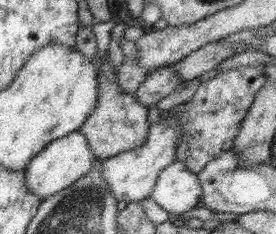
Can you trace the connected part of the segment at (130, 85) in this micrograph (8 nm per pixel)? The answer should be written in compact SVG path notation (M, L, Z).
M119 41L123 60L117 70L117 88L121 93L133 95L148 73L137 64L137 49L134 41Z

